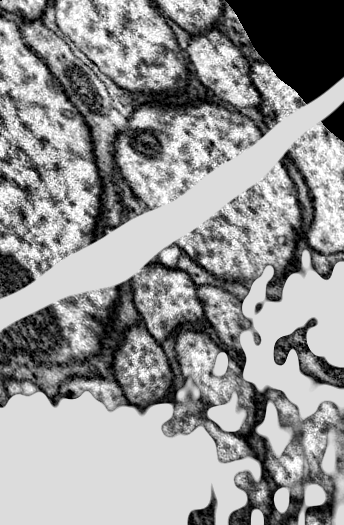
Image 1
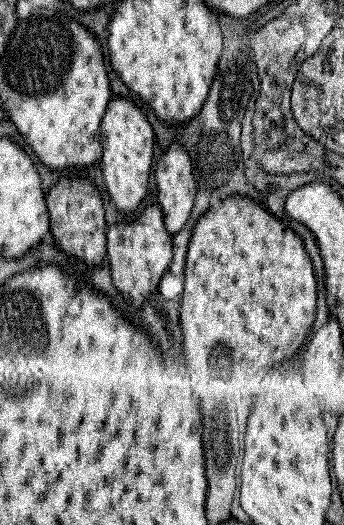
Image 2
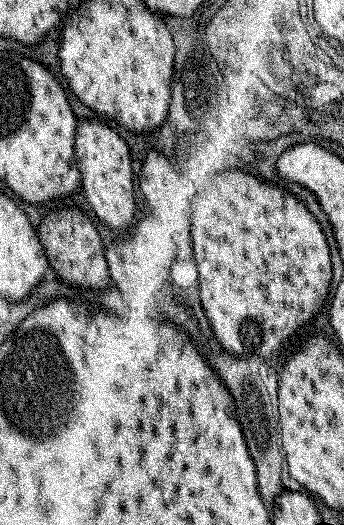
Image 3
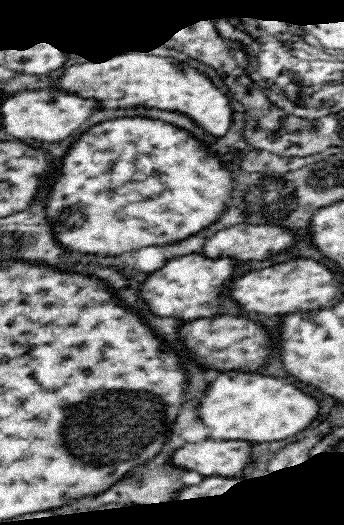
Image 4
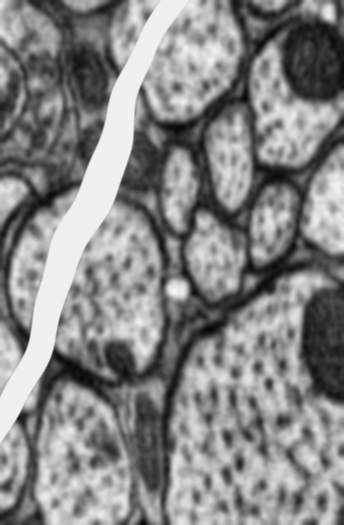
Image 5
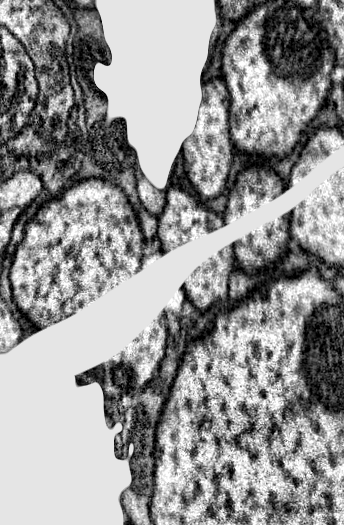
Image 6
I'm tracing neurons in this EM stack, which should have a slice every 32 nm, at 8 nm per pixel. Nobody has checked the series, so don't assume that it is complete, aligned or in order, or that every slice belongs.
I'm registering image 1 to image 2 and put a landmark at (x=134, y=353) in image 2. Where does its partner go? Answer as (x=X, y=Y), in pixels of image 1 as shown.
(x=84, y=204)

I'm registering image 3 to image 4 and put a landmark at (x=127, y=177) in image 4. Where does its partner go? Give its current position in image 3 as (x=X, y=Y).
(x=270, y=265)

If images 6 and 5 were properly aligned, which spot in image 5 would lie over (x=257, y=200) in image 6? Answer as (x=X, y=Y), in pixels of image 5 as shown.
(x=275, y=212)

